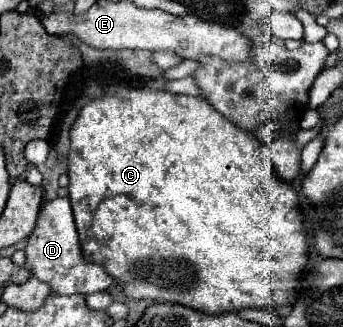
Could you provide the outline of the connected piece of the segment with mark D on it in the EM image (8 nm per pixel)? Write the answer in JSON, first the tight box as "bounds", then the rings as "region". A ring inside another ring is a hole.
{"bounds":[25,198,113,296],"region":[[[55,198],[43,204],[37,226],[33,234],[29,236],[29,244],[25,248],[27,260],[25,266],[31,270],[31,274],[51,286],[53,294],[61,296],[71,296],[71,294],[93,294],[93,292],[103,292],[113,284],[113,278],[105,272],[101,264],[87,262],[81,256],[79,250],[79,236],[71,212],[69,198]]]}

